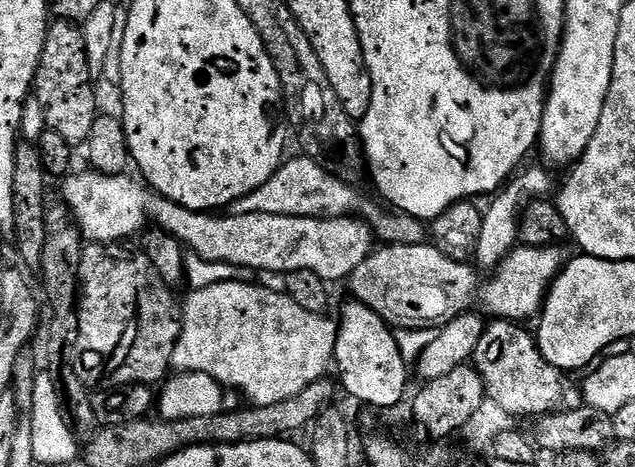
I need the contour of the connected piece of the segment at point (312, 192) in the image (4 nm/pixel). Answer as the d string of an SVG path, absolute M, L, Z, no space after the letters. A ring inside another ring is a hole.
M299 157L287 158L282 166L252 193L240 197L232 208L235 215L248 213L268 213L276 217L312 217L313 219L336 219L339 217L361 216L369 223L371 232L379 244L412 245L423 242L424 223L421 219L413 219L401 211L377 207L374 203L362 203L362 195L357 186L345 183L336 178L328 169L320 166L315 159Z

